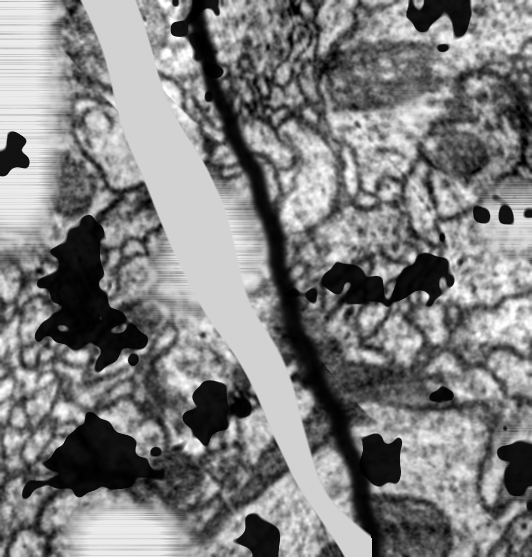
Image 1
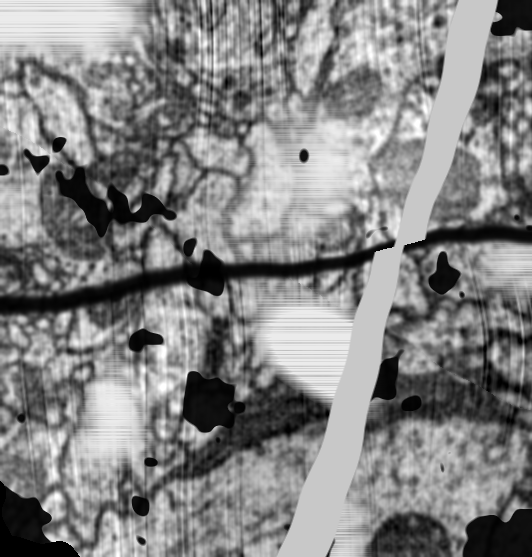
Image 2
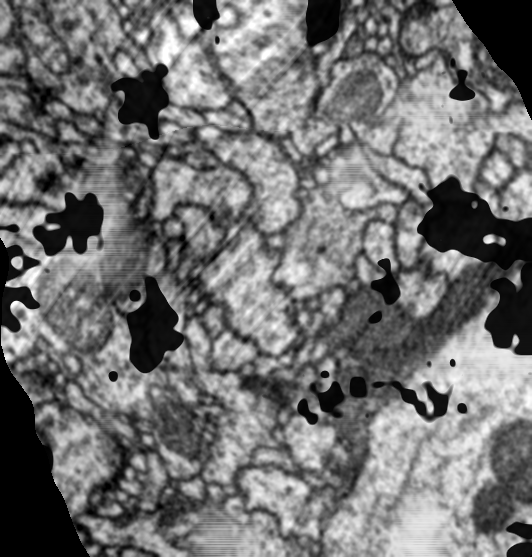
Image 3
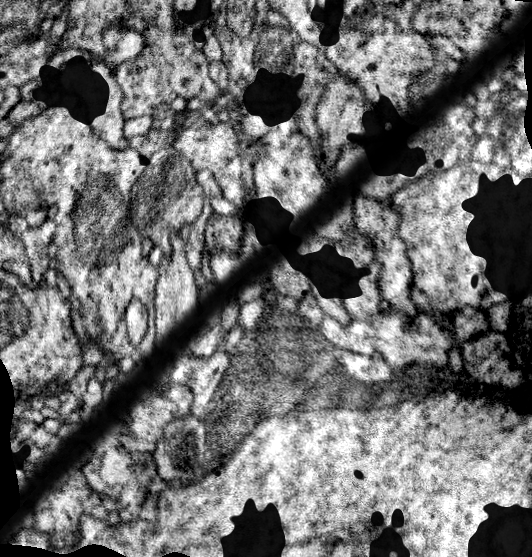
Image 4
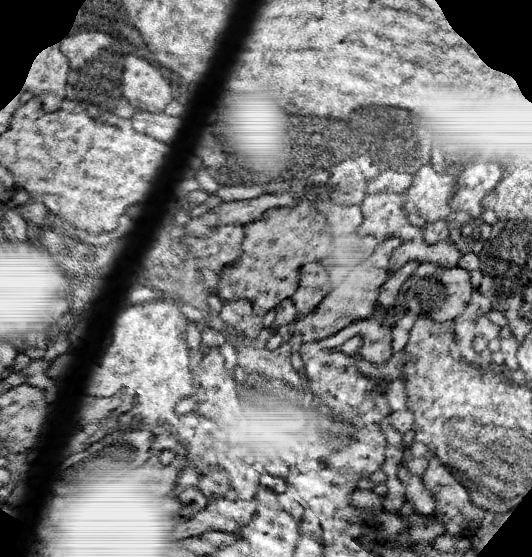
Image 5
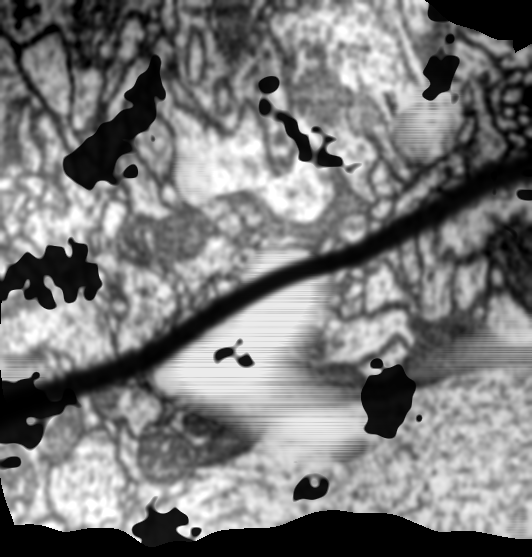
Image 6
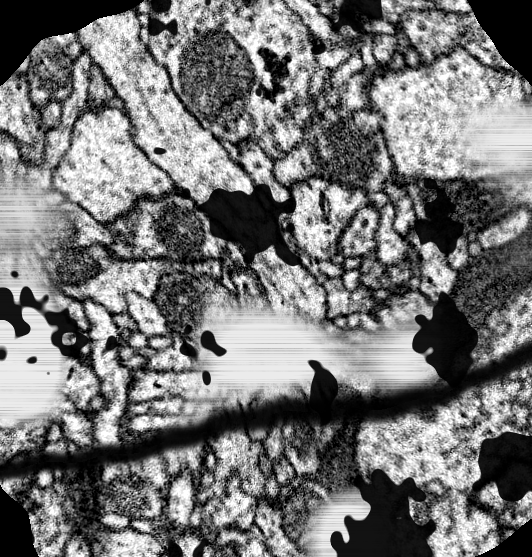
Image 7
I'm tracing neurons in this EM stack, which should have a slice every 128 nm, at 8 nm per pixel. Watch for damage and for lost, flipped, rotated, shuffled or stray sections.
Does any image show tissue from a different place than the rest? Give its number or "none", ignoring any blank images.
none

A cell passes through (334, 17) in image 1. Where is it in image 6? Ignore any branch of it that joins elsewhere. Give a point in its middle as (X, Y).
(355, 154)

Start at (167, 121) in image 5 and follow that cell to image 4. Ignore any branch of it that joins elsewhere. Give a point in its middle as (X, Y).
(471, 323)

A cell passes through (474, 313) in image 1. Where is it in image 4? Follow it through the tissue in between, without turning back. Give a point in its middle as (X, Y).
(398, 340)

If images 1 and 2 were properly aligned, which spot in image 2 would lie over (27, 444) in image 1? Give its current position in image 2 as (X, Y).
(40, 381)

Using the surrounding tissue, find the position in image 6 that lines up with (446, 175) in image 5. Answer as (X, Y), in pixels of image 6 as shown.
(154, 425)

